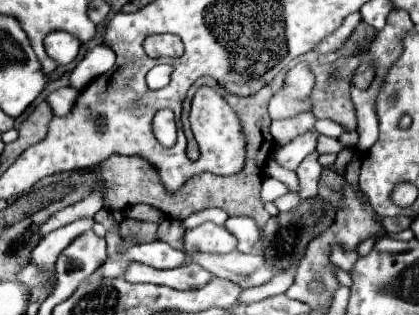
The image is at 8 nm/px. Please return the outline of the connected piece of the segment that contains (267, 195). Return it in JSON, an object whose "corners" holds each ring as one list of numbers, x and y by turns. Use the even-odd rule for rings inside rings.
{"corners":[[265,177,263,179,263,187,261,187,261,201,263,203,269,203,269,201,275,201,277,197,285,195,287,193,287,187,283,183,277,183,275,179,271,177]]}

